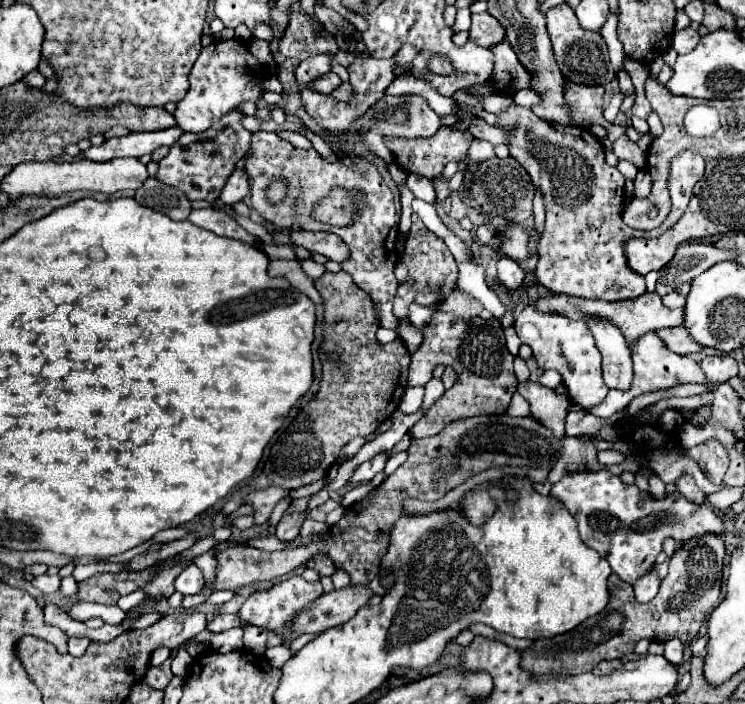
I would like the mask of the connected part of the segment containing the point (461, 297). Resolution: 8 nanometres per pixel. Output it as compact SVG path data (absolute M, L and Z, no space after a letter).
M458 285L454 287L454 291L438 305L440 311L444 313L452 313L456 319L464 319L464 321L472 321L474 317L480 315L480 311L484 309L482 303L478 299L474 299L472 295L468 295L466 291L462 291Z

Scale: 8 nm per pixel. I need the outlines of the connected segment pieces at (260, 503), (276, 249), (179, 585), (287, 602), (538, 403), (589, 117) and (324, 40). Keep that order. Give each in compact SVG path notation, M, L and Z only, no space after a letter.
M268 487L268 489L258 489L248 493L244 503L254 509L254 525L266 525L274 507L286 497L290 497L290 491L280 487Z
M265 245L264 249L266 254L271 260L272 259L295 259L296 255L294 250L289 246L270 246Z
M194 563L176 577L176 591L180 591L182 595L196 595L202 587L204 587L204 575Z
M294 575L294 577L290 577L290 579L282 581L282 583L276 583L268 591L260 591L260 593L254 593L252 597L248 597L246 603L238 611L238 617L240 617L242 627L246 627L246 625L262 627L262 629L272 631L274 635L282 637L284 643L288 643L288 641L292 641L292 639L298 637L298 631L290 629L292 621L294 621L294 615L298 611L302 611L302 607L306 607L314 599L318 599L322 593L324 593L324 589L320 587L320 583L310 583L310 581L304 581L304 577Z
M532 381L518 383L518 393L530 403L532 417L538 423L546 425L546 429L554 431L558 439L564 439L564 419L570 407L568 397Z
M566 83L566 101L572 107L572 115L576 125L590 121L608 127L610 123L602 115L602 95L604 87L588 87L588 85L574 85Z
M298 11L290 15L288 27L280 37L278 51L284 57L308 59L310 55L318 53L338 53L338 45L328 31L320 31L320 35L316 37L310 17Z

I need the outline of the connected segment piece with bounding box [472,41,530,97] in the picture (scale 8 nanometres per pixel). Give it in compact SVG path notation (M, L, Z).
M504 41L500 45L496 45L492 49L492 53L496 53L496 73L490 81L482 83L482 85L472 85L472 89L480 95L486 93L496 93L496 91L506 91L512 93L516 89L524 89L530 83L530 75L528 71L520 65L516 53L512 51L512 47Z

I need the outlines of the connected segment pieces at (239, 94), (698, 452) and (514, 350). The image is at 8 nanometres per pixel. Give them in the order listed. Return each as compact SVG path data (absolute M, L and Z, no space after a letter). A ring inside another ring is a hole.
M238 39L212 41L204 47L190 71L190 89L182 101L176 103L176 123L184 133L206 131L214 121L232 111L242 101L258 101L262 97L262 81L266 77L266 67L252 57L248 45Z
M710 439L710 441L704 441L684 453L696 461L706 463L712 483L722 483L722 477L728 467L728 455L726 455L726 449L722 447L722 443L718 443L716 439Z
M508 327L508 329L504 331L504 335L506 335L506 349L516 357L516 355L518 355L518 347L520 347L522 343L520 343L514 327Z

